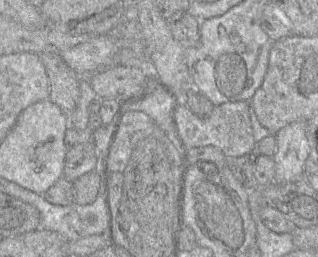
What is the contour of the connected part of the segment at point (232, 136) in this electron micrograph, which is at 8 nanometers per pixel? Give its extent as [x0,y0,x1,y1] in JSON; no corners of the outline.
[173,101,257,157]

